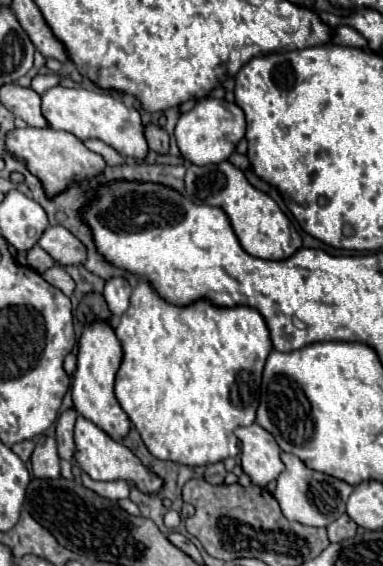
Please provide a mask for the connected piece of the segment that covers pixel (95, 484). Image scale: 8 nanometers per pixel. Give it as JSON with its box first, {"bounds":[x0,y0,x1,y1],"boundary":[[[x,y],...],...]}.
{"bounds":[82,473,130,501],"boundary":[[[82,473],[82,483],[84,487],[92,489],[94,493],[110,501],[122,501],[122,499],[128,499],[130,495],[130,487],[126,481],[94,481],[86,473]]]}

